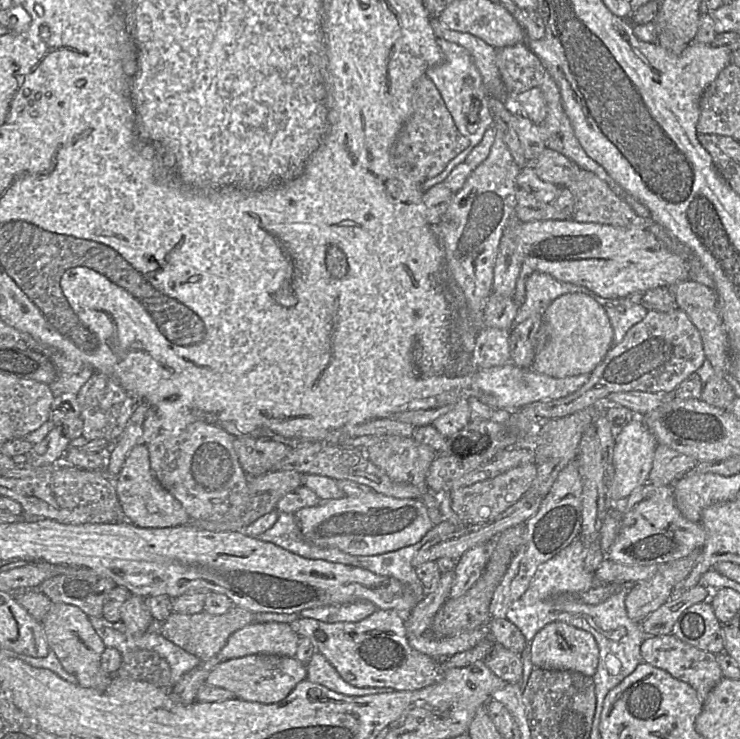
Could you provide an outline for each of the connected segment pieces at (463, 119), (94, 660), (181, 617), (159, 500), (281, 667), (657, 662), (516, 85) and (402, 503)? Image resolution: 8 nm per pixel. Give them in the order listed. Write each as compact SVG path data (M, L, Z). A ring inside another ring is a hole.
M437 38L437 43L443 51L444 61L437 66L429 68L426 71L426 75L439 90L458 130L466 137L467 147L471 147L469 150L471 151L476 146L469 144L471 137L478 129L478 112L481 104L479 101L489 101L489 96L485 89L482 76L470 53L464 47L443 38ZM468 122L472 124L468 124Z
M51 603L43 620L46 639L53 653L66 672L76 677L79 685L99 691L105 690L113 675L105 674L101 669L101 656L107 649L96 633L91 619L78 607L65 603Z
M233 607L225 614L218 616L205 612L193 615L172 613L159 624L158 633L189 654L198 657L202 662L209 661L218 655L233 633L255 623L255 616L256 614L238 607Z
M147 444L138 445L130 451L115 479L115 486L122 516L134 526L141 528L178 527L190 521L182 504L155 477L150 466Z
M249 655L246 657L220 662L209 670L205 684L227 690L235 698L247 702L263 704L284 700L296 685L307 677L305 664L295 657L274 655Z
M672 634L648 636L641 645L641 656L644 663L662 669L675 679L689 684L702 702L707 700L711 691L723 678L715 654L686 644Z
M526 43L499 49L497 66L510 96L541 86L547 70Z
M373 490L358 497L345 495L339 499L321 501L316 506L297 510L294 516L307 542L323 548L337 548L358 556L379 555L414 545L420 542L434 526L428 509L420 499L400 499Z

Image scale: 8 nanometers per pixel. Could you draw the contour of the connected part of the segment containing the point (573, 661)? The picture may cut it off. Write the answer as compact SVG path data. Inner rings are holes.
M553 622L541 629L529 642L530 659L534 667L549 670L569 670L592 677L599 664L599 647L589 632L564 622Z

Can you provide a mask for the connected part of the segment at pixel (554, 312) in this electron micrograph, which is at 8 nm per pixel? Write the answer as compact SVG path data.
M568 293L556 298L544 314L547 341L536 354L532 369L536 372L564 378L591 374L613 346L614 330L611 321L595 298Z

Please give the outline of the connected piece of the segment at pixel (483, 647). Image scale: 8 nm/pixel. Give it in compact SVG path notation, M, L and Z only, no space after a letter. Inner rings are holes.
M376 609L359 622L326 623L299 618L289 624L300 637L308 638L316 652L325 656L340 676L355 687L419 690L434 684L445 669L484 662L498 646L488 636L474 648L438 661L410 647L404 621L405 616L395 610Z

